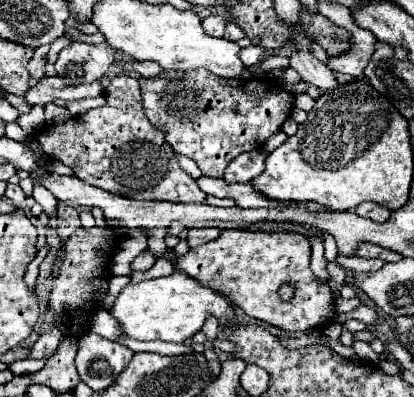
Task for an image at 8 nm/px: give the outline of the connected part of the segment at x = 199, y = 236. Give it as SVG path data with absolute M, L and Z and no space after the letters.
M190 228L188 230L188 244L190 246L206 244L210 240L216 240L220 232L222 232L220 228Z

